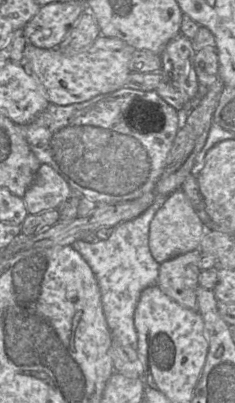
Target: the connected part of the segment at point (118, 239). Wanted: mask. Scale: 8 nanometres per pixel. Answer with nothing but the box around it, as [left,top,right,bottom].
[71,203,160,348]

